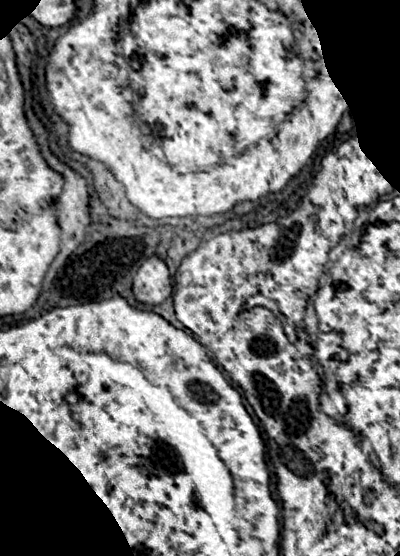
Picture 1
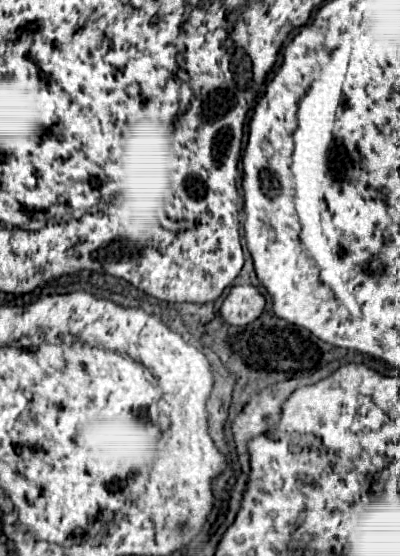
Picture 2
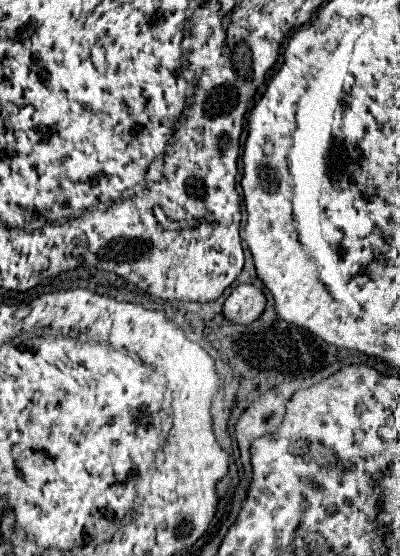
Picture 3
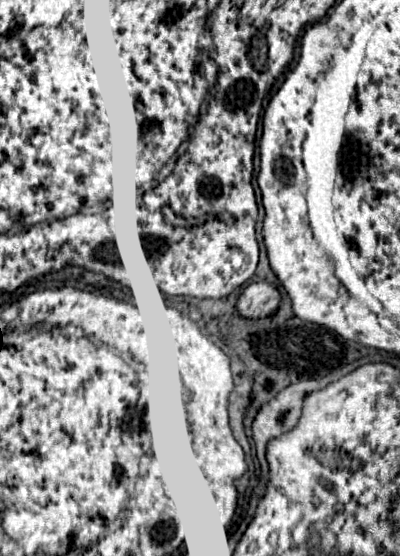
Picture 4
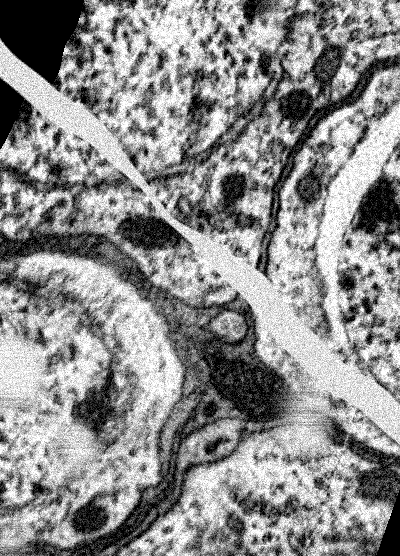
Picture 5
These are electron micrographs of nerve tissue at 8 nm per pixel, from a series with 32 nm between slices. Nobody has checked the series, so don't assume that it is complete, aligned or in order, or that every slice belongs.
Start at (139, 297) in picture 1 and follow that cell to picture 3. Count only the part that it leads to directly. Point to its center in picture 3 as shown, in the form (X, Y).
(246, 304)

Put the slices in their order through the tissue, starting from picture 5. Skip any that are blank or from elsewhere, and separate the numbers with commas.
5, 4, 3, 2, 1

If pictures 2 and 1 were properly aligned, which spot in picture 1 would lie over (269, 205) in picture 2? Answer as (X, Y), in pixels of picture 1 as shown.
(192, 378)

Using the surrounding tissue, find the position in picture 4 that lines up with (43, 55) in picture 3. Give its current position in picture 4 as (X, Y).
(35, 56)

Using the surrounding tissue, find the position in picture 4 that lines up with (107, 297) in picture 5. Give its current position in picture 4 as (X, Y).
(112, 316)

